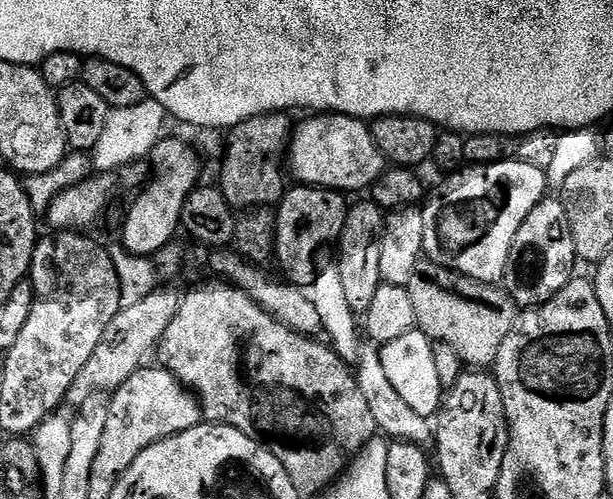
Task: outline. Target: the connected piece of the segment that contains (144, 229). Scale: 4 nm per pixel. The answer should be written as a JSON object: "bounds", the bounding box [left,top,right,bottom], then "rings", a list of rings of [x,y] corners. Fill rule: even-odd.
{"bounds":[121,137,200,256],"rings":[[[164,137],[157,145],[153,155],[155,170],[163,174],[152,180],[131,206],[127,219],[123,222],[121,246],[135,255],[155,256],[171,246],[171,237],[180,233],[185,200],[194,187],[200,185],[199,158],[179,138]]]}

